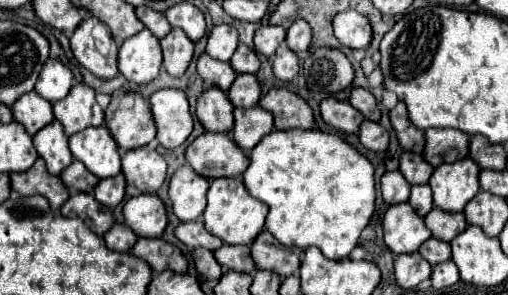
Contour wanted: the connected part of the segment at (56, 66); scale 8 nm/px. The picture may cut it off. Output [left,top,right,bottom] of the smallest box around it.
[35,59,73,103]

